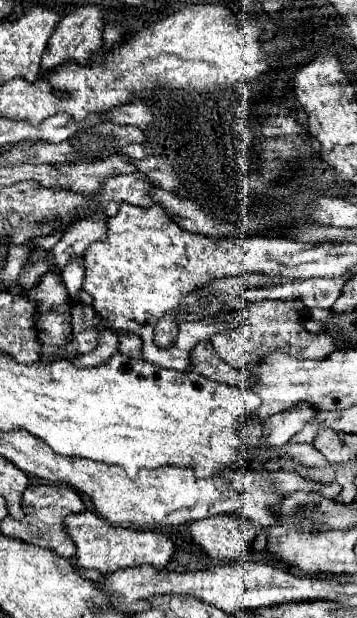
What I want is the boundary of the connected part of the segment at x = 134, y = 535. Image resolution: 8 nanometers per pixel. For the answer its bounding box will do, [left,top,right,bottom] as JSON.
[65,510,175,574]

